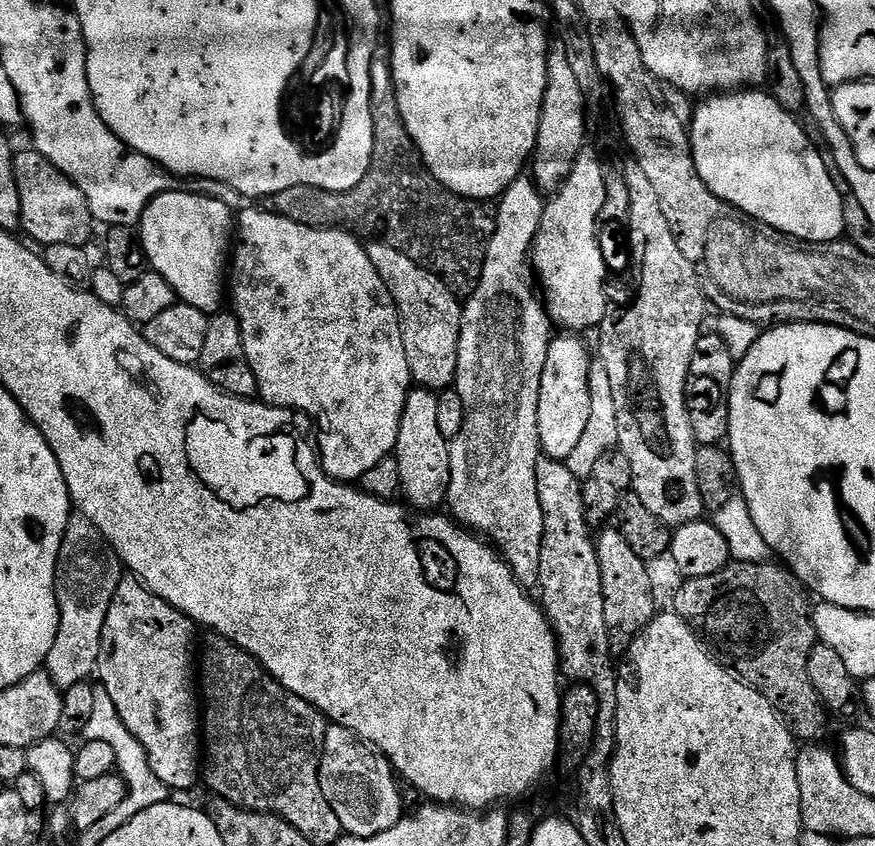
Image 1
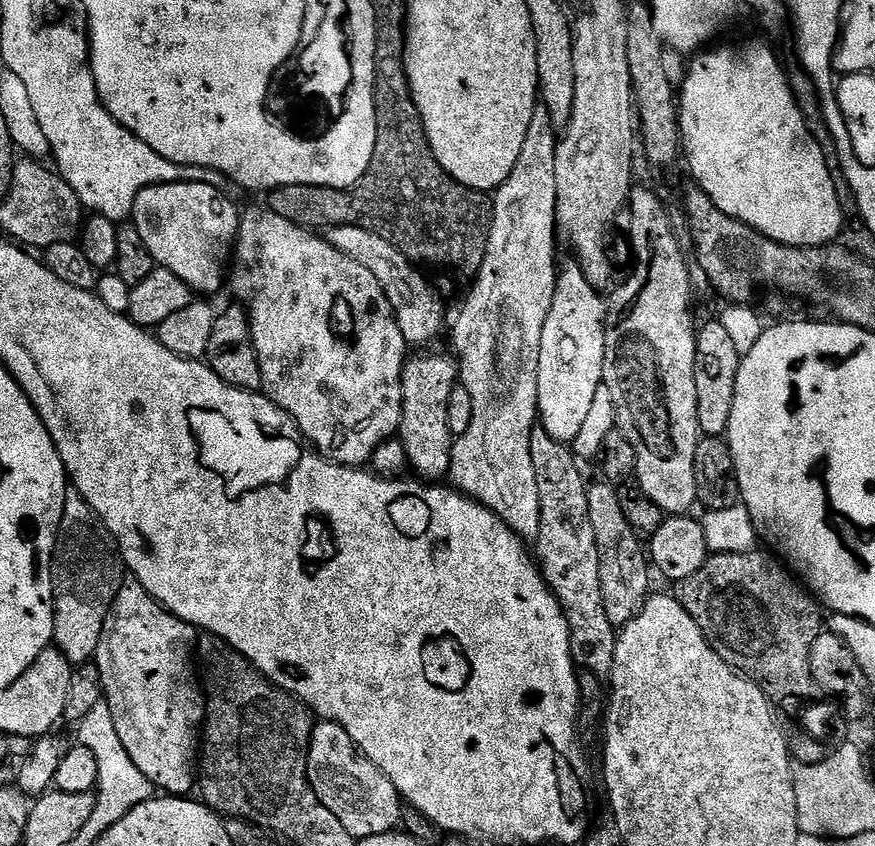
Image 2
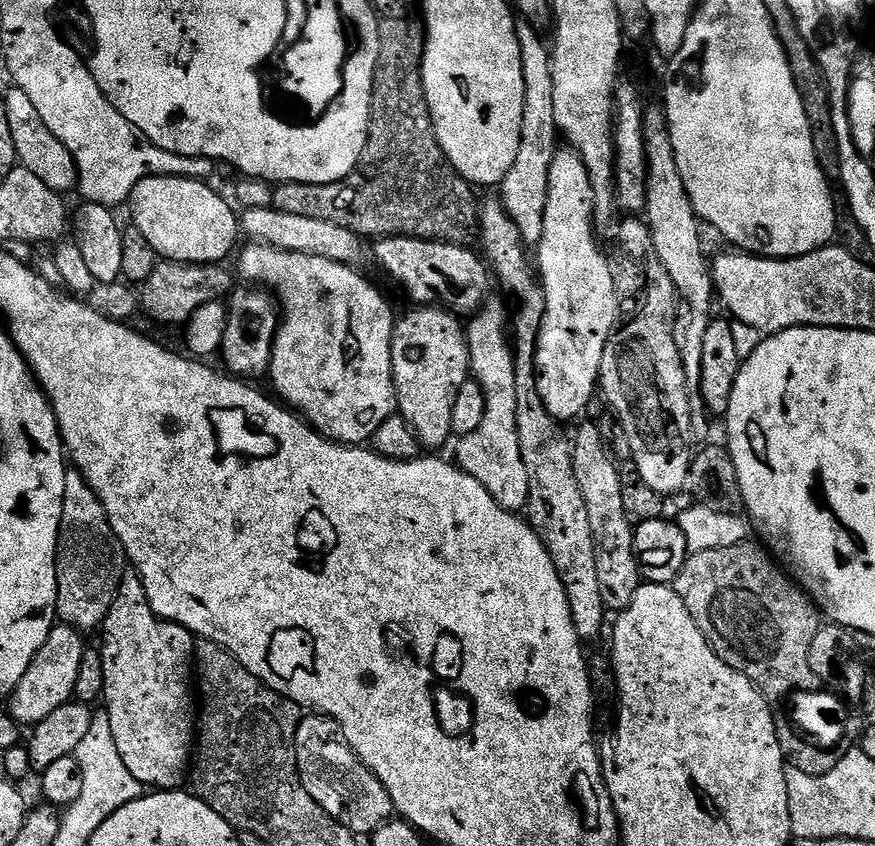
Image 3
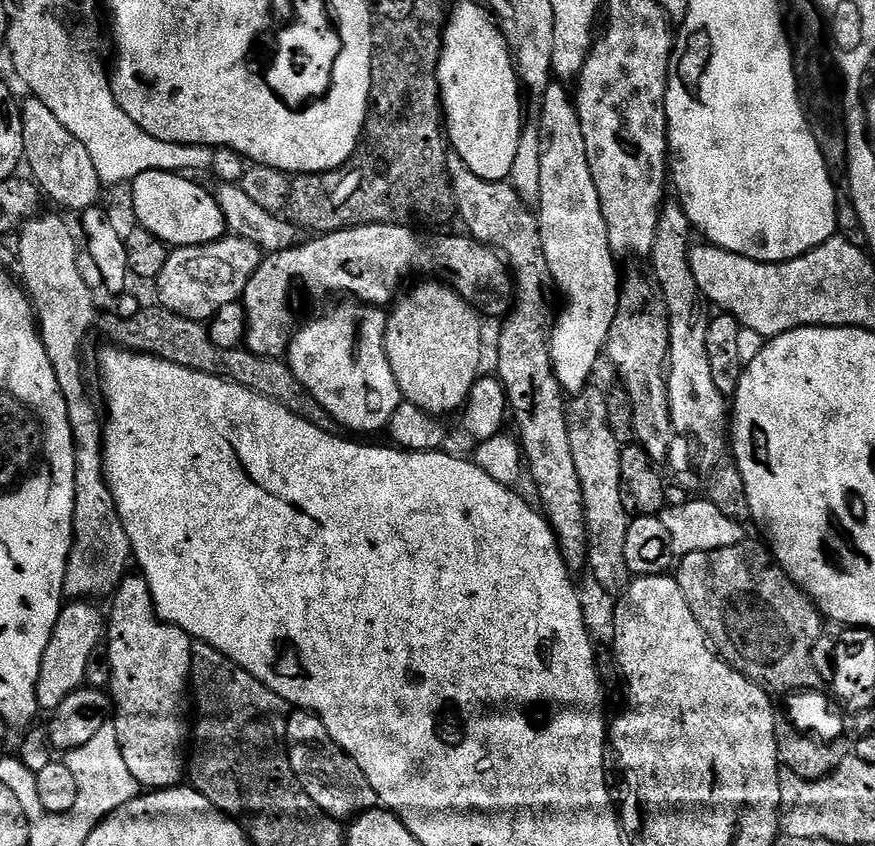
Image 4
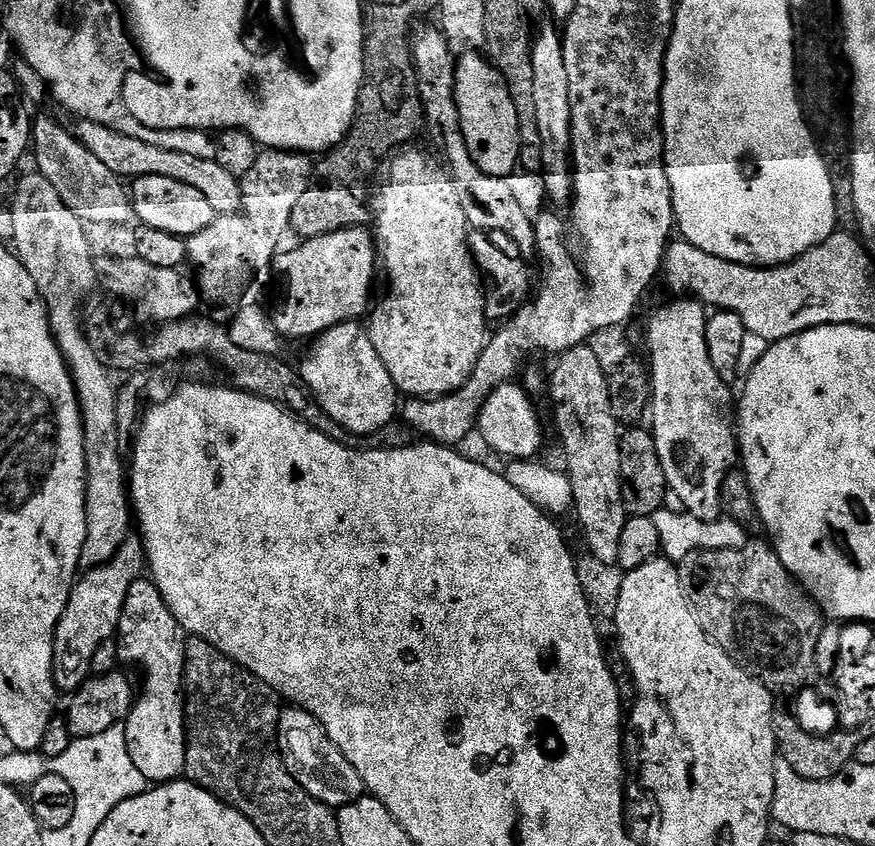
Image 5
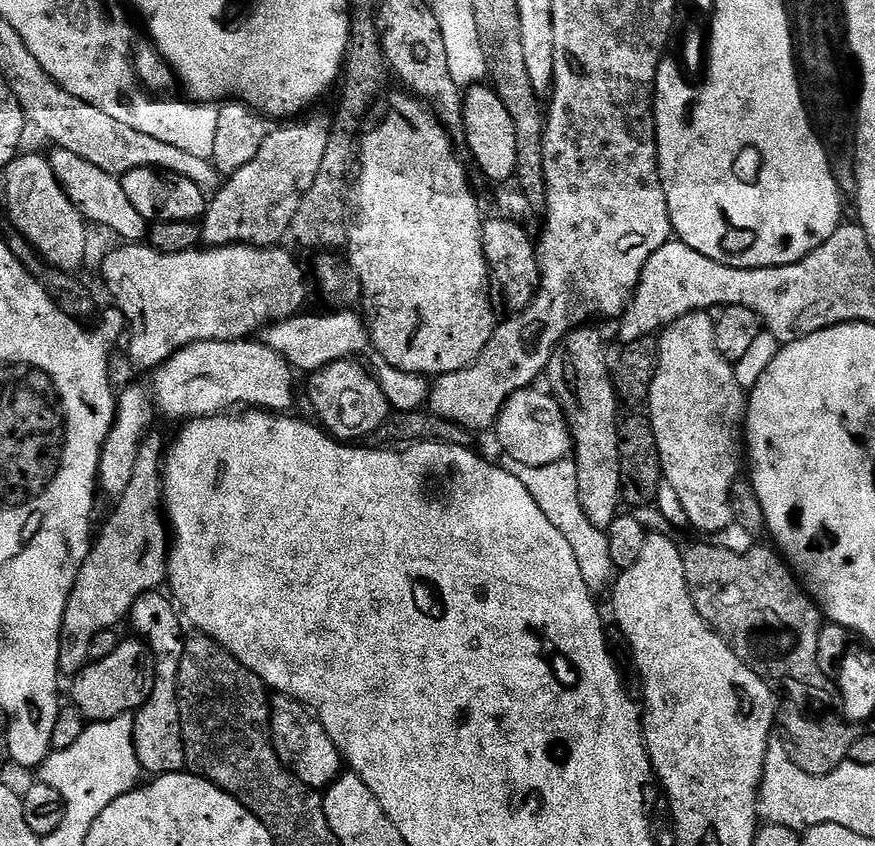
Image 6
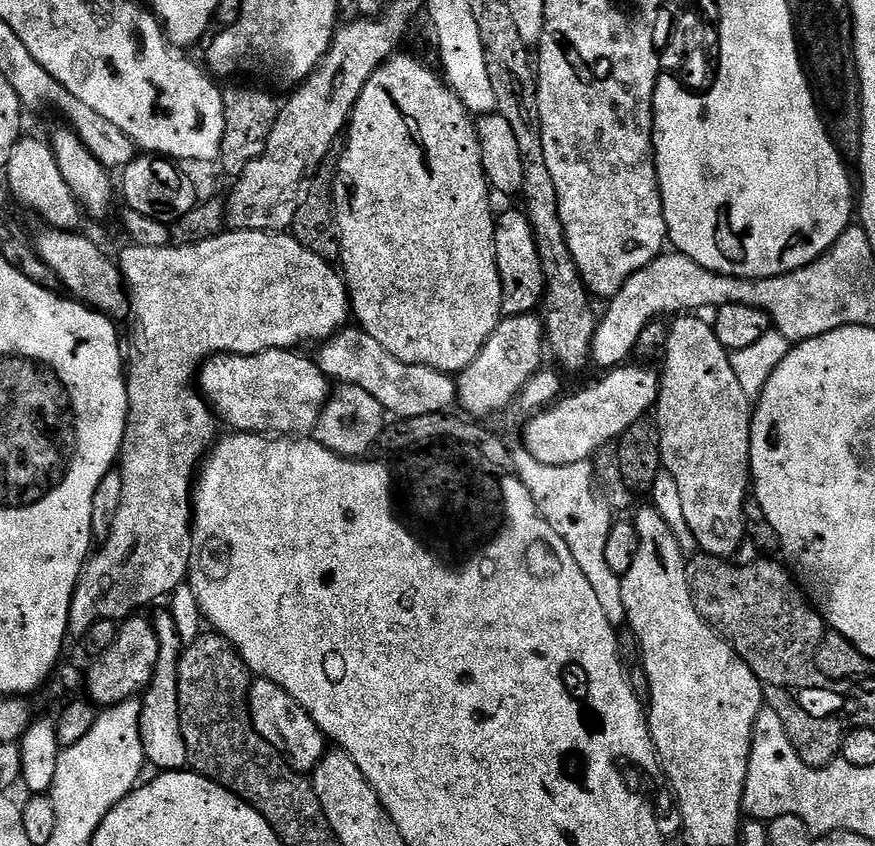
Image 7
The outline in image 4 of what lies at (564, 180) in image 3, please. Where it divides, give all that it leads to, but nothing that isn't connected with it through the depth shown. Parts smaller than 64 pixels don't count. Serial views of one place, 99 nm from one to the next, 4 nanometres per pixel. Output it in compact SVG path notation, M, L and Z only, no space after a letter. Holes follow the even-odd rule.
M560 82L549 83L544 95L539 97L540 149L542 150L542 194L538 205L538 219L542 246L546 250L546 262L550 262L550 274L554 281L555 291L564 299L558 308L558 315L552 330L552 365L558 382L565 393L575 394L589 387L592 371L596 363L602 360L602 353L608 343L608 335L616 317L616 308L620 305L622 287L621 273L616 273L617 257L613 256L608 244L608 227L602 214L602 202L598 198L598 186L590 170L586 154L586 138L582 138L582 122L576 113L574 96L567 92Z

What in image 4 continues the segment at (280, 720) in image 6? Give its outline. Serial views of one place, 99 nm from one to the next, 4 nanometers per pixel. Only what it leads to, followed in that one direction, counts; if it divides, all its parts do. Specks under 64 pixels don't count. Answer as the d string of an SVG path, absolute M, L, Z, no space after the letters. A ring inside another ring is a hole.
M296 710L289 715L288 743L288 757L296 781L302 790L306 790L306 794L310 794L310 798L314 798L314 802L326 815L335 816L344 822L377 807L374 786L366 782L366 774L358 770L358 762L354 762L336 745L334 738L330 738L330 730L326 730L315 712Z

